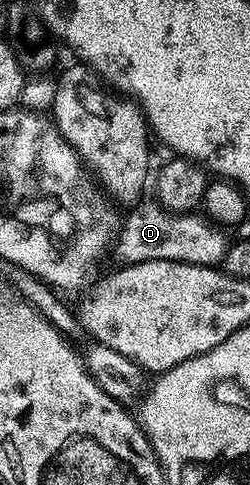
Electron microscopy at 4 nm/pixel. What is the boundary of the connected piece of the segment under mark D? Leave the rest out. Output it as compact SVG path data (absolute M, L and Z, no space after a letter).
M139 203L133 207L114 244L114 254L121 265L139 264L146 261L183 261L185 264L215 267L221 263L228 247L222 234L207 219L191 213L167 212L160 204Z

